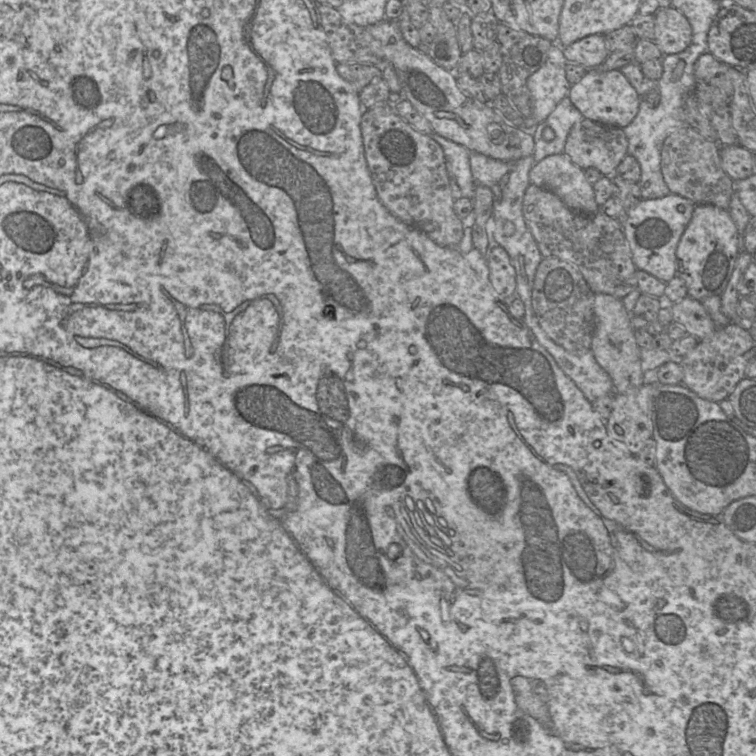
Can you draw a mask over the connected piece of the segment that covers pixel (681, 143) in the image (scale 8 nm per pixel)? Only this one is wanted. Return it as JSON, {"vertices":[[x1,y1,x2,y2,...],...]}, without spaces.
{"vertices":[[690,126,677,128,665,138,661,148,661,172,671,194,687,198,696,205,710,204,729,209,731,197,735,193,734,180,721,166,720,145,718,142,706,140]]}

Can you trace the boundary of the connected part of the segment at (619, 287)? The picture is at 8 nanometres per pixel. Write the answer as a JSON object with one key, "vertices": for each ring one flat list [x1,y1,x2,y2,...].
{"vertices":[[530,184,525,191,522,212,542,257,558,258,573,264,595,294,608,294,621,300,631,291,637,289,637,268,633,263,630,246,619,220,606,215,601,209,593,215,573,211,553,192,533,184]]}

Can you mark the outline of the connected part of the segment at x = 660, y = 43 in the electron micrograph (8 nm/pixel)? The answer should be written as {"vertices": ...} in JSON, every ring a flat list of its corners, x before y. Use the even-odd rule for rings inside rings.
{"vertices":[[674,7,660,8,655,16,654,42,664,55,684,51,692,42,692,27,686,16]]}

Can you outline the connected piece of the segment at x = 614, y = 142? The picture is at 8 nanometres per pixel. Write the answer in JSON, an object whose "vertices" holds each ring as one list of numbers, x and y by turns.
{"vertices":[[584,118,570,130,563,153,582,169,595,168,613,176,628,154,628,139,623,128]]}

